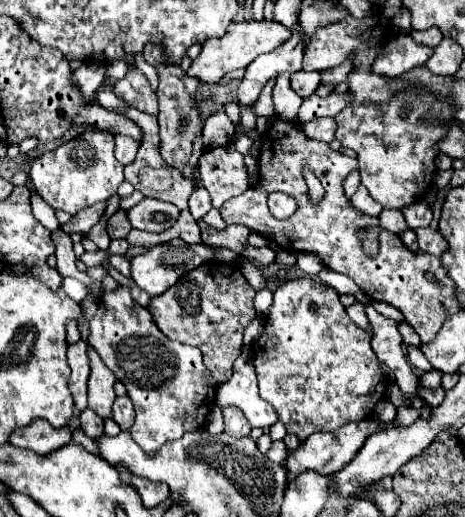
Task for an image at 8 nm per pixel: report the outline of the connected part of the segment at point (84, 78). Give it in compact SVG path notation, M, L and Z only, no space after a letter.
M83 61L83 65L73 71L73 83L81 89L87 99L95 97L95 91L105 81L105 67L97 61Z

